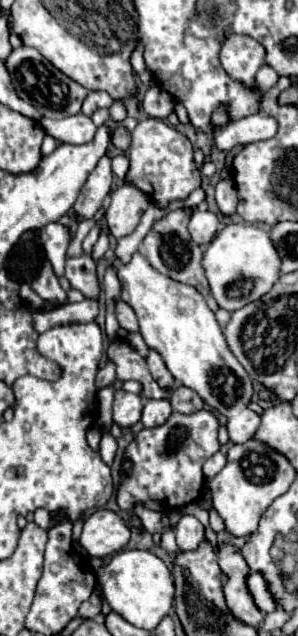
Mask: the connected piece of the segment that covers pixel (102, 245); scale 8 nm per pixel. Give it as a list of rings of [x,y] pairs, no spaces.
[[[106,226],[102,228],[102,234],[100,234],[100,238],[98,238],[98,242],[94,244],[94,250],[92,250],[92,254],[90,254],[96,262],[98,262],[98,260],[104,256],[104,252],[108,250],[108,236],[106,236],[104,230],[106,230]]]

